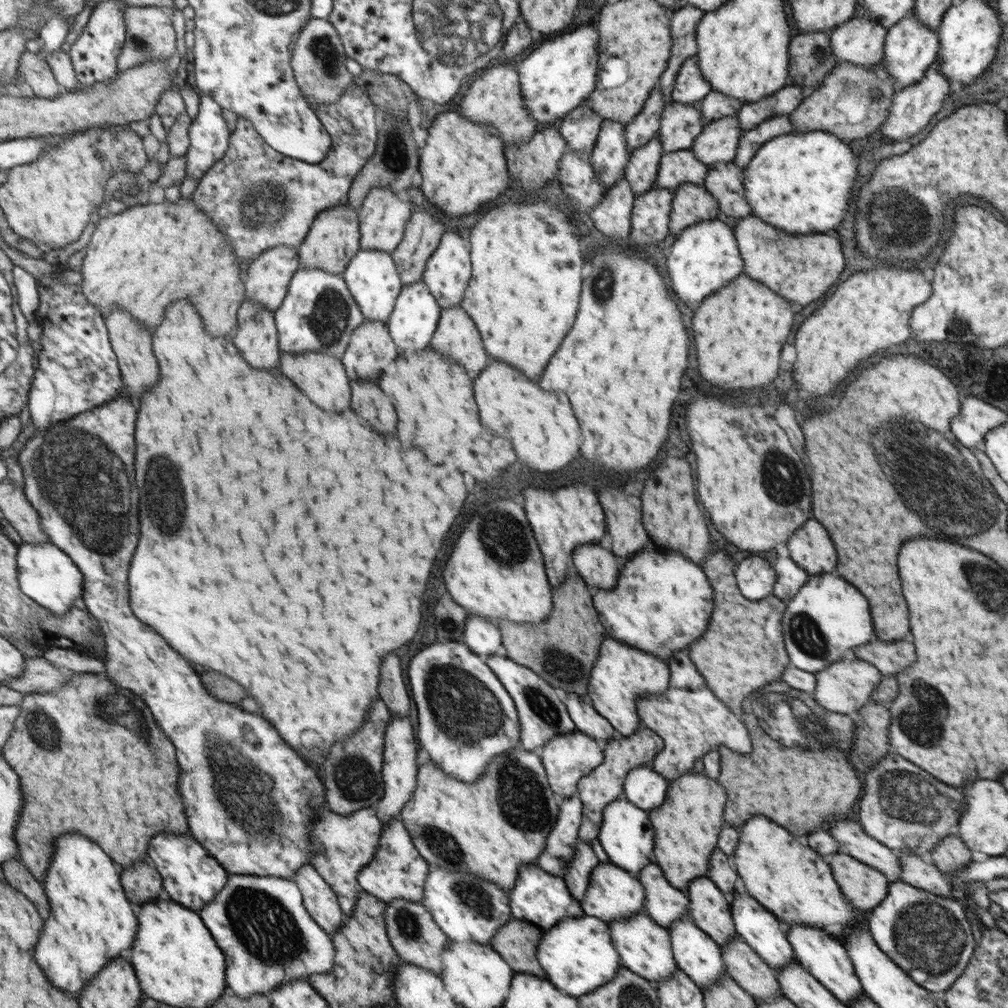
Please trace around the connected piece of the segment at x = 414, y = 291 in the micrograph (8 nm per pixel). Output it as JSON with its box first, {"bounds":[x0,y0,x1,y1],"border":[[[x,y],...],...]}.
{"bounds":[387,280,440,354],"border":[[[420,280],[410,286],[404,286],[404,294],[400,295],[400,302],[395,302],[395,310],[387,320],[392,338],[398,347],[399,354],[406,352],[418,353],[428,348],[430,338],[433,338],[436,326],[439,326],[440,305],[438,299],[431,293],[425,282]]]}

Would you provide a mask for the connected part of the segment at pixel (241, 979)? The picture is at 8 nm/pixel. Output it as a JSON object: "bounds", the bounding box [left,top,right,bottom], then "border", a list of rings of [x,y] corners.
{"bounds":[200,873,336,998],"border":[[[231,873],[231,881],[215,901],[200,912],[219,945],[228,954],[228,985],[242,998],[256,994],[268,995],[290,982],[311,980],[316,974],[334,974],[336,947],[331,934],[312,916],[305,902],[303,890],[292,878],[272,875],[241,875]]]}

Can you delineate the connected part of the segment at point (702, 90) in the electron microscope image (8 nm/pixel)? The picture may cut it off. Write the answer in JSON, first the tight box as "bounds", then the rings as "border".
{"bounds":[671,55,711,105],"border":[[[696,55],[683,62],[671,92],[674,101],[687,105],[698,103],[711,91],[711,84],[700,73]]]}

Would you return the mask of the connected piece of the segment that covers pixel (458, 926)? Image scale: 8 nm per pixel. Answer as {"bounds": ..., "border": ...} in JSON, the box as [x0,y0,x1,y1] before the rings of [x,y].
{"bounds":[422,865,514,945],"border":[[[431,865],[422,903],[431,911],[444,934],[454,942],[490,945],[498,930],[514,918],[507,892],[500,890],[496,883],[488,879],[458,868],[443,869],[438,865]]]}

